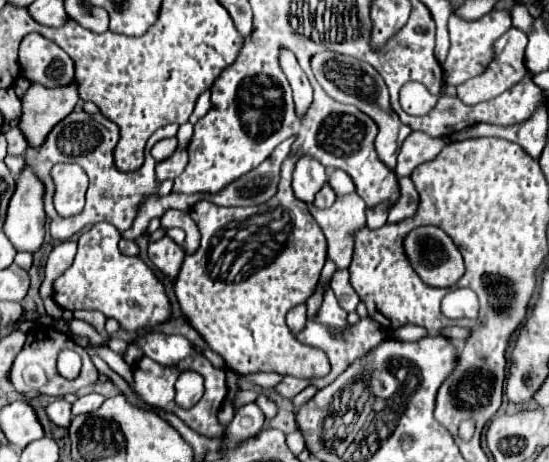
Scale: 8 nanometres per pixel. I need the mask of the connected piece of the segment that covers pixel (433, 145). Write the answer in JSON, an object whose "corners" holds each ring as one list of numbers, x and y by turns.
{"corners":[[412,131,402,143,398,165,396,165,396,175,398,177,410,175,416,165,424,161,432,161,444,145,446,145,446,139,434,139,422,131]]}

